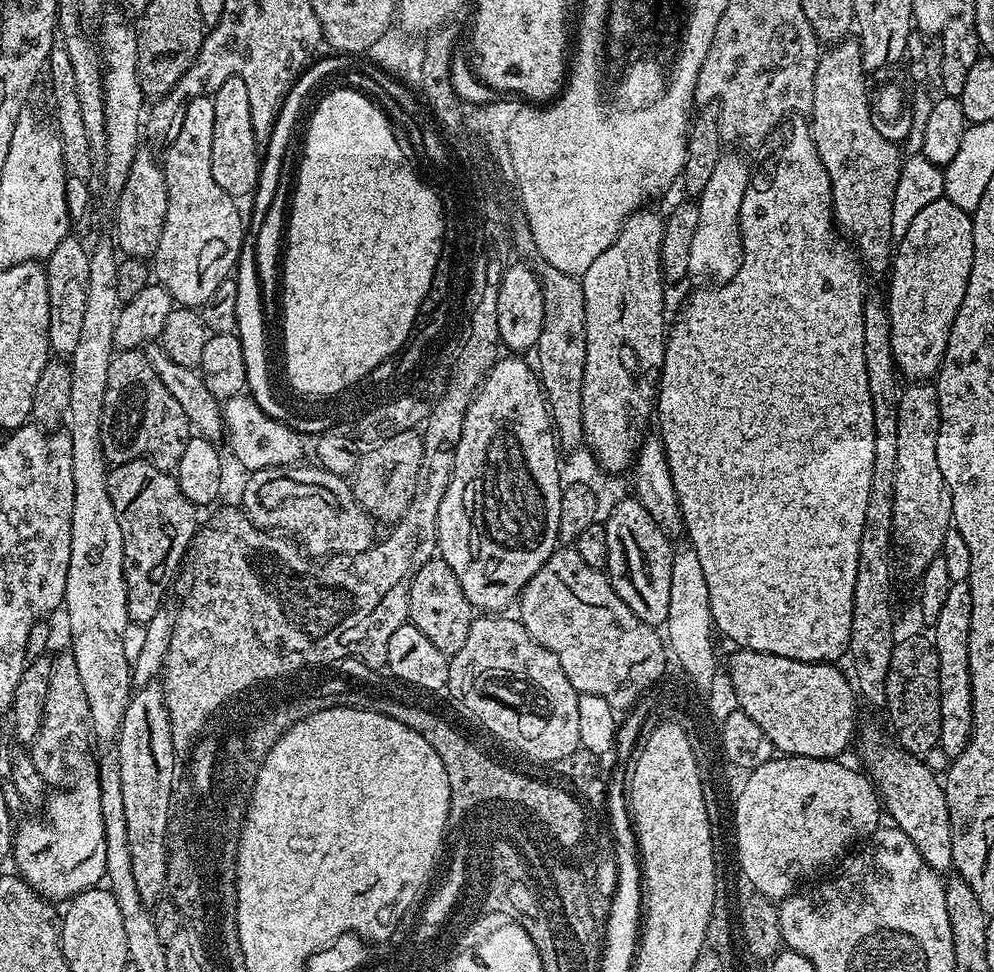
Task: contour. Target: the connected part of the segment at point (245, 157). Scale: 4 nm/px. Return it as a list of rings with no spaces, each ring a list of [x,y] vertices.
[[[226,78],[222,86],[212,96],[214,102],[214,147],[210,153],[210,167],[214,173],[214,182],[226,190],[233,198],[251,197],[256,190],[260,177],[262,153],[256,145],[254,122],[250,114],[250,90],[242,78]]]

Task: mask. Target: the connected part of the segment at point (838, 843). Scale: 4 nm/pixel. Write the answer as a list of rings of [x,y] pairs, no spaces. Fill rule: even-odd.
[[[780,754],[752,769],[750,780],[740,789],[734,803],[736,860],[745,878],[753,884],[752,888],[766,899],[773,902],[785,900],[803,885],[800,884],[803,880],[811,881],[815,872],[830,867],[844,855],[847,857],[881,827],[882,805],[872,781],[863,771],[855,772],[840,763],[844,762]]]

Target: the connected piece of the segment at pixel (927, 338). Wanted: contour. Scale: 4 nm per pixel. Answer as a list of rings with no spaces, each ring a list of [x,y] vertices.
[[[947,198],[930,202],[910,222],[906,238],[895,245],[894,252],[890,260],[892,285],[886,291],[892,357],[901,377],[928,382],[940,371],[958,306],[966,298],[966,282],[974,262],[972,217]]]

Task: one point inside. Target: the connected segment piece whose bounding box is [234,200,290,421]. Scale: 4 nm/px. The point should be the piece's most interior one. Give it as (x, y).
(250, 329)

